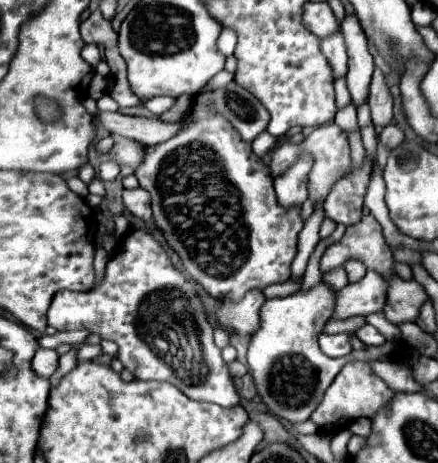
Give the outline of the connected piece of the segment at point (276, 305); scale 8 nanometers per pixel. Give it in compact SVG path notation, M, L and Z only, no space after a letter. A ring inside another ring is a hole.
M320 283L310 291L296 291L282 299L270 299L262 305L260 327L250 337L246 357L256 393L274 415L292 423L308 421L326 389L344 367L340 359L330 359L318 347L318 337L332 311L334 289L326 283Z

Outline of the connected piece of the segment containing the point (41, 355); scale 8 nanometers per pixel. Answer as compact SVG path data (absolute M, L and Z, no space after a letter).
M40 347L32 359L32 371L40 377L50 377L58 369L58 353Z

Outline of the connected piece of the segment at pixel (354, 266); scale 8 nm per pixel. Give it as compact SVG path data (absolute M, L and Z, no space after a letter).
M350 259L350 261L347 261L344 268L346 270L349 283L358 282L367 272L365 265L356 259Z

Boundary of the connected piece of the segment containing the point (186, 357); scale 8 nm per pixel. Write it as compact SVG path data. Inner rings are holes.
M134 227L118 241L116 251L108 261L104 277L96 289L86 293L58 291L50 303L48 323L58 331L86 329L90 333L98 333L102 339L114 341L118 345L118 359L122 361L124 369L128 369L140 381L172 383L194 401L216 403L220 407L240 405L228 365L224 363L220 349L212 339L212 325L208 323L208 315L196 285L170 261L166 249L144 227Z

